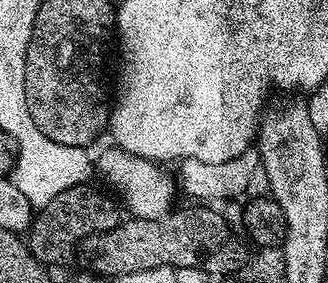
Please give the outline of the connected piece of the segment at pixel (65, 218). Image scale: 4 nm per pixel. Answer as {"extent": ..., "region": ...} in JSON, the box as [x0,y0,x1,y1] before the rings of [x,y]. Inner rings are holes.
{"extent":[28,186,120,265],"region":[[[90,186],[64,189],[60,197],[52,197],[52,201],[48,201],[48,205],[44,205],[33,216],[28,228],[28,246],[39,263],[51,265],[64,262],[69,255],[71,258],[77,252],[78,244],[84,237],[104,233],[120,222],[119,204],[105,190],[97,191]]]}

